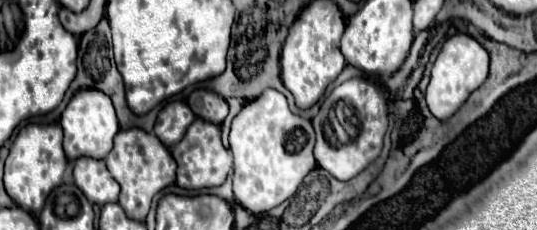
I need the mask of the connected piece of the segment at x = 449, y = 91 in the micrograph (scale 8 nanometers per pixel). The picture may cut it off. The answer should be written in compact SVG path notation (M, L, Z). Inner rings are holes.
M456 34L448 38L432 66L430 84L426 88L426 102L430 112L438 120L450 118L466 102L466 98L484 84L484 80L488 78L488 62L490 58L486 48L480 42L476 42L472 36Z

